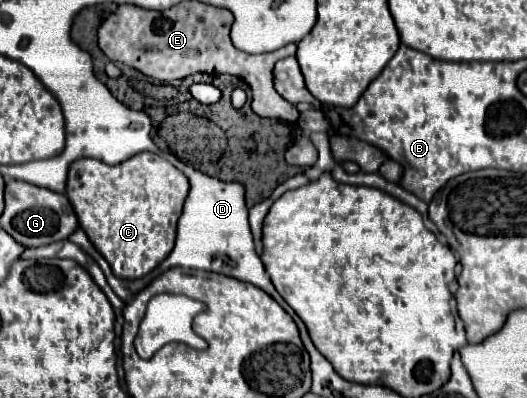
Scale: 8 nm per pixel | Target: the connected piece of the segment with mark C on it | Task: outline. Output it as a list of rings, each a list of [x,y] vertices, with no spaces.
[[[138,153],[120,165],[106,165],[98,159],[76,159],[68,171],[66,197],[76,209],[76,217],[92,245],[110,263],[112,271],[120,279],[138,279],[160,265],[174,247],[176,223],[182,213],[186,193],[190,189],[182,171],[170,165],[166,159],[154,153]]]

